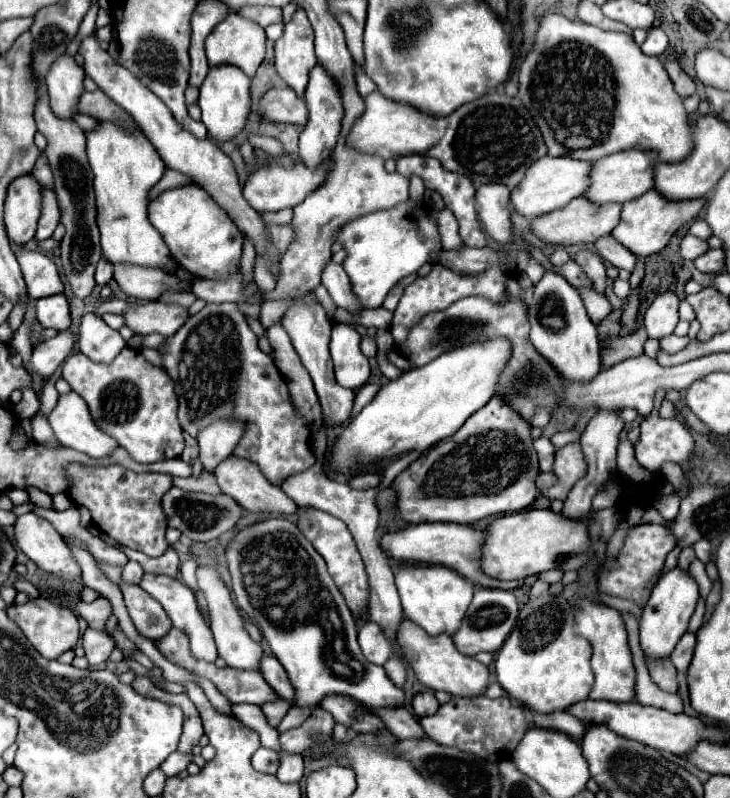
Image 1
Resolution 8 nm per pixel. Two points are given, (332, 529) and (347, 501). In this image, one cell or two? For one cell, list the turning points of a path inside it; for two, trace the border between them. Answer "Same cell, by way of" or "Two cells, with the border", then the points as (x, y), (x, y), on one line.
Two cells, with the border (298, 507), (312, 506), (319, 510), (324, 510), (347, 525), (348, 531), (353, 536), (353, 540), (364, 562), (369, 587), (368, 601)

